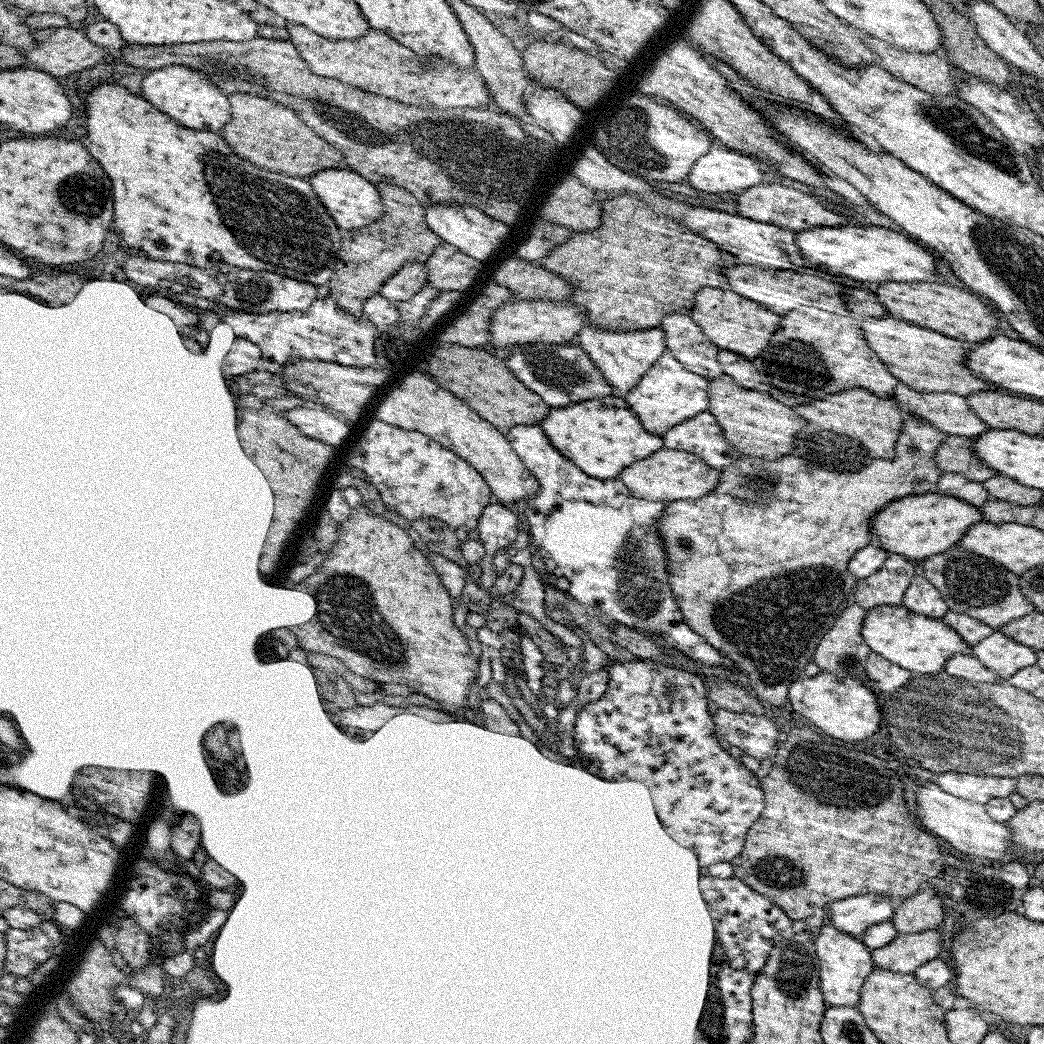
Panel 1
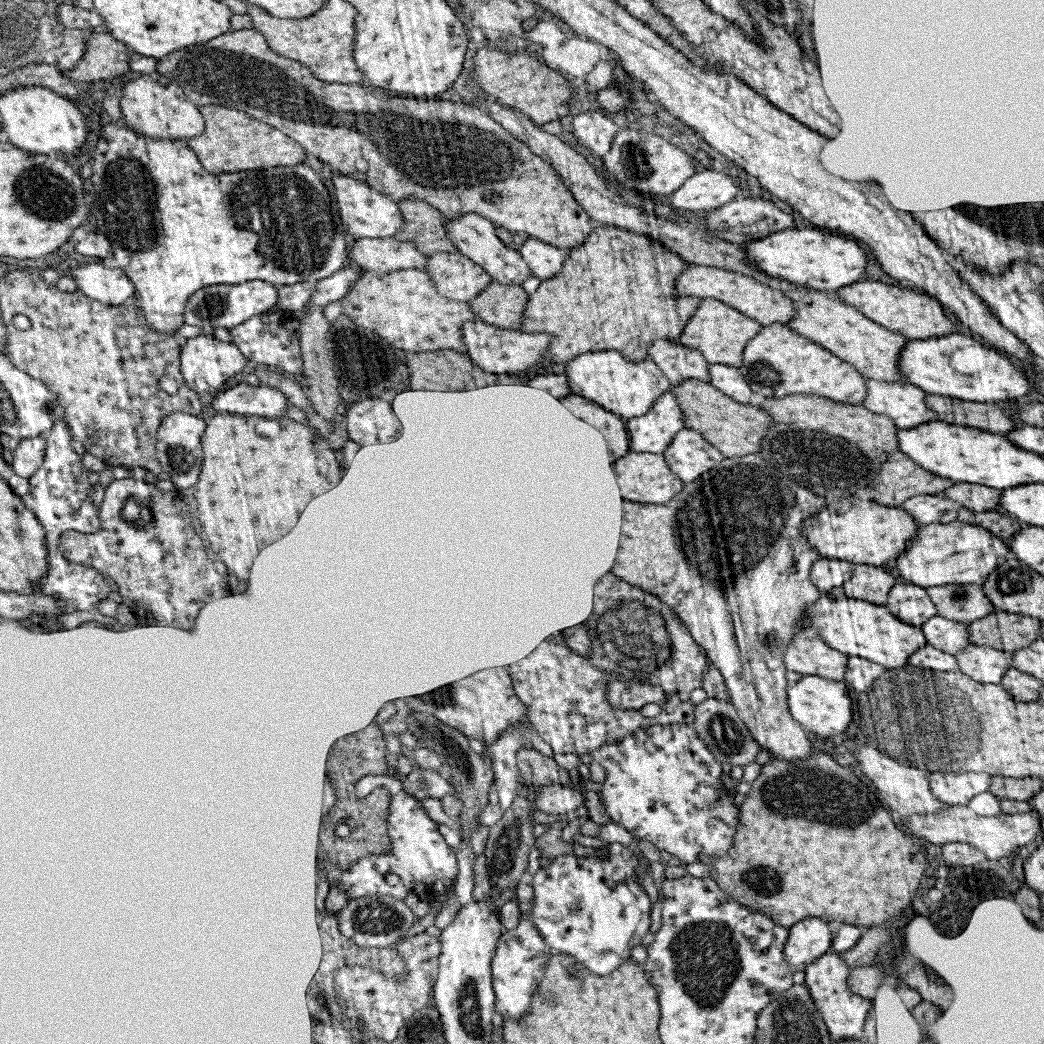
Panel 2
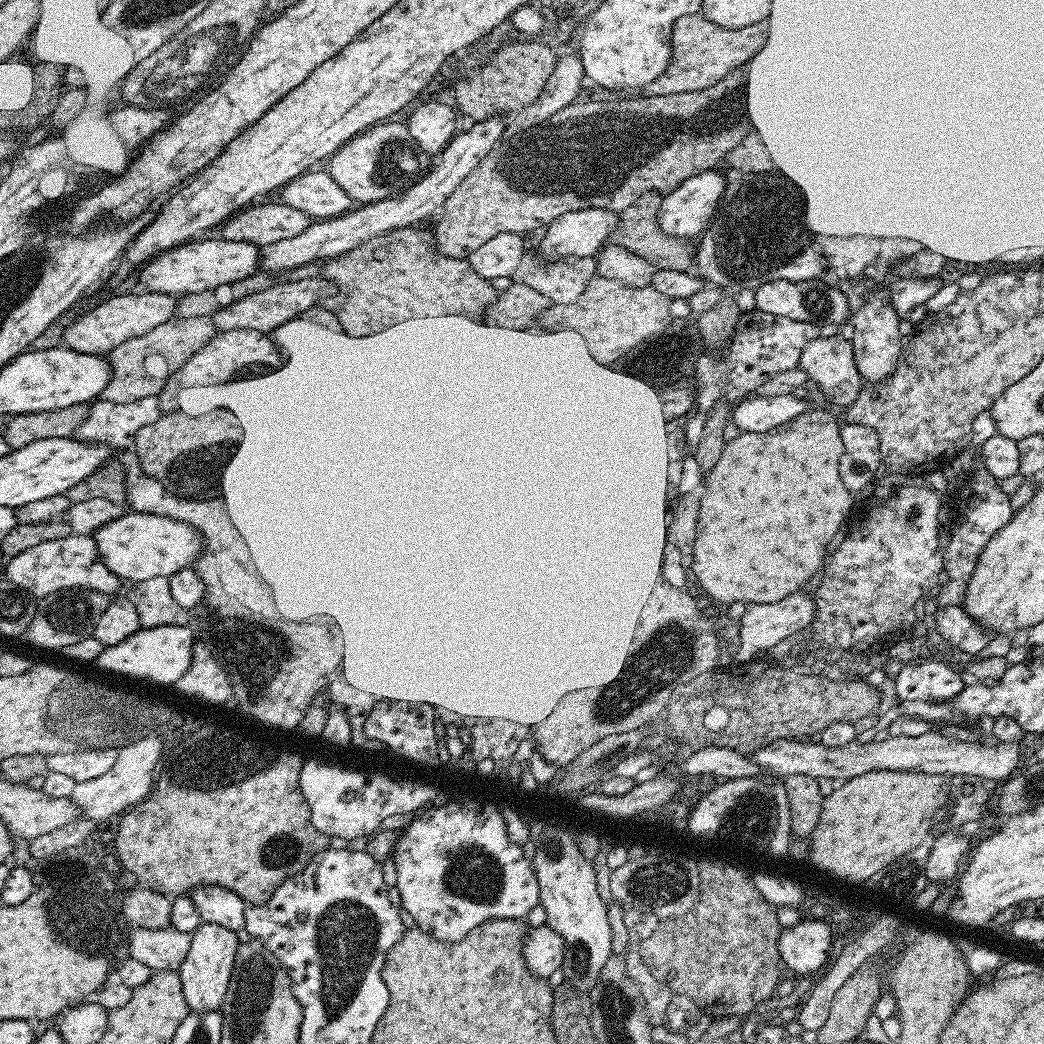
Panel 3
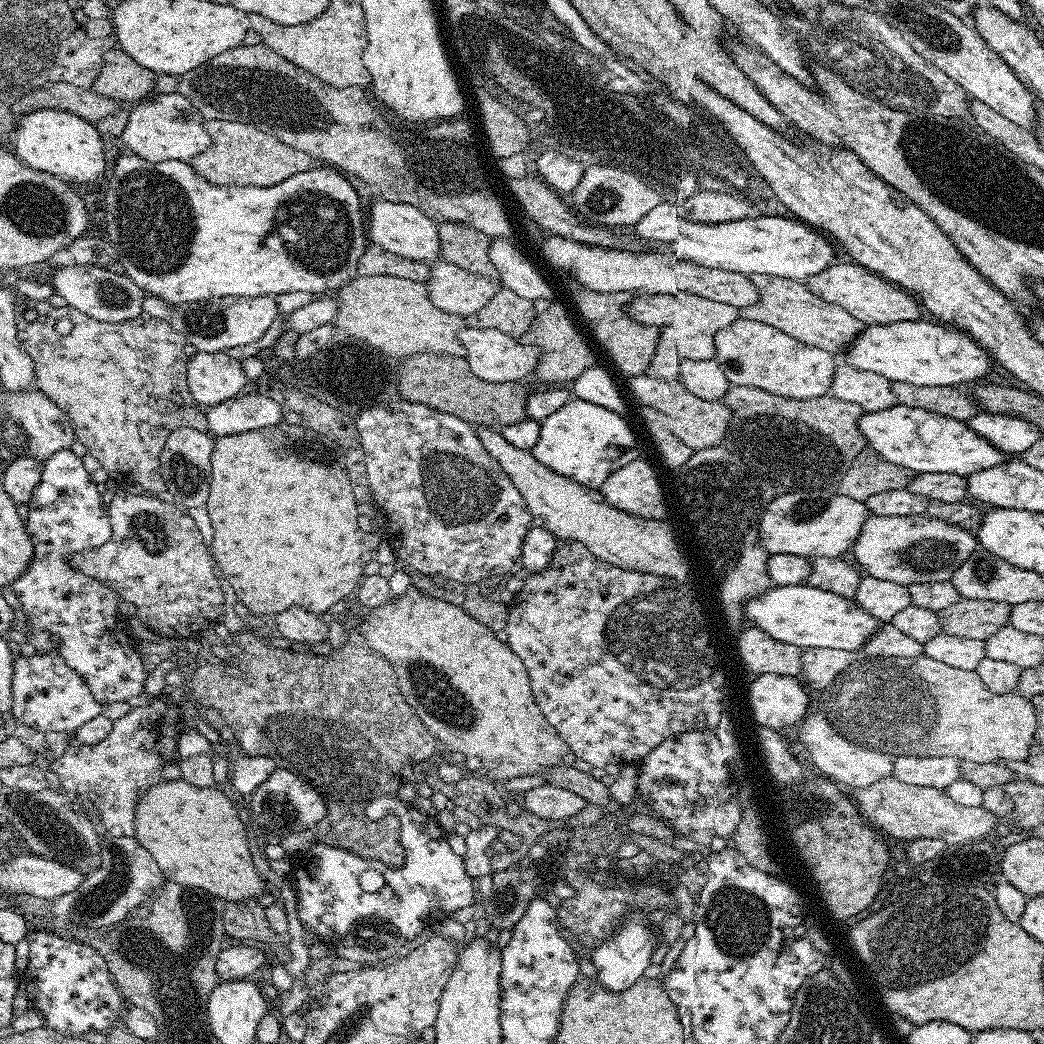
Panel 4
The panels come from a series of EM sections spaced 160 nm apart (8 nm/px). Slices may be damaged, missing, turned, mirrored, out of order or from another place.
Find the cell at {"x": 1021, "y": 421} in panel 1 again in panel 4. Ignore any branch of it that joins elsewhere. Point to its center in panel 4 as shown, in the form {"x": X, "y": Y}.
{"x": 946, "y": 400}

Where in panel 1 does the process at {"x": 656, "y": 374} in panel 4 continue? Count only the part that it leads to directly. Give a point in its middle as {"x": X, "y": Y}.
{"x": 733, "y": 323}

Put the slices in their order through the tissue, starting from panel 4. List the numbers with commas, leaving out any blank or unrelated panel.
4, 2, 3, 1

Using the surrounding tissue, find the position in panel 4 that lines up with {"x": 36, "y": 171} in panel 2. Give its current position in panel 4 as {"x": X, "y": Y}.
{"x": 44, "y": 185}

